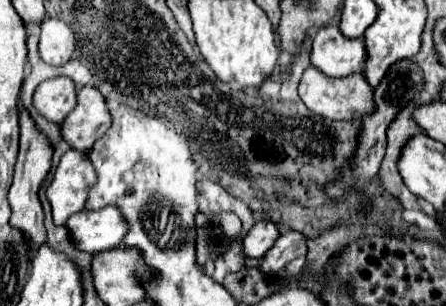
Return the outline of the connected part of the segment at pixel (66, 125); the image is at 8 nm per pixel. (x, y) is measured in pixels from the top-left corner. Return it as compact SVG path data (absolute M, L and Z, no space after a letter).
M87 85L77 91L77 105L59 125L61 139L69 143L71 149L89 151L93 143L109 129L111 115L107 111L103 95Z

